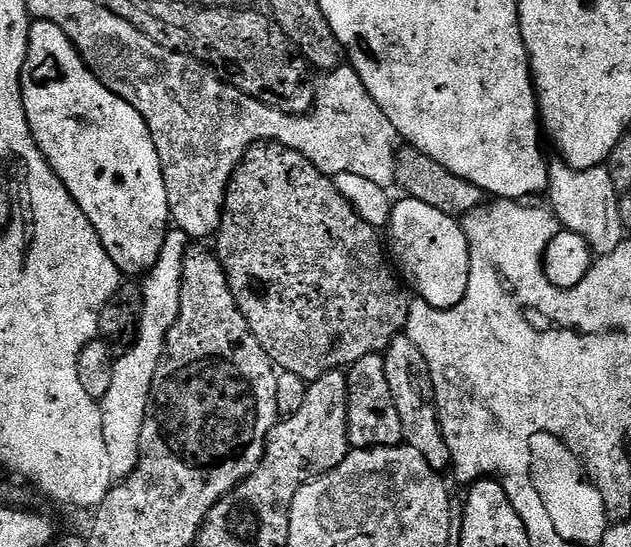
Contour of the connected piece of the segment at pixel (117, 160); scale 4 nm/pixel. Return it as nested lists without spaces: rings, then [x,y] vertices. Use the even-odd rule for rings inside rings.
[[[32,20],[27,44],[27,58],[21,75],[21,91],[25,115],[37,147],[51,165],[61,183],[73,195],[77,207],[85,211],[89,223],[97,231],[109,259],[120,274],[146,275],[157,263],[161,247],[172,224],[169,211],[169,195],[165,191],[165,179],[161,159],[157,159],[157,147],[149,135],[149,127],[141,115],[125,99],[113,95],[87,70],[87,64],[73,47],[63,31],[48,21]]]

